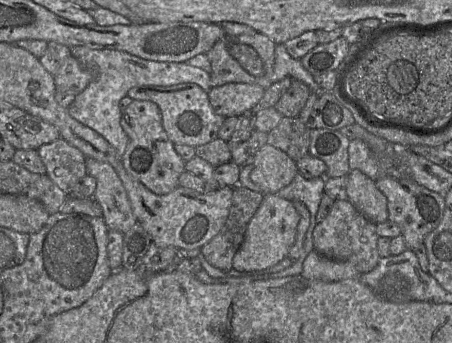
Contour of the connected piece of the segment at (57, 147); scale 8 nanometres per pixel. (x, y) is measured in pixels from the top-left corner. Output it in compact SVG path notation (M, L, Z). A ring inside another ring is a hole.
M61 136L44 144L37 152L46 167L47 176L69 196L74 185L87 174L86 156Z

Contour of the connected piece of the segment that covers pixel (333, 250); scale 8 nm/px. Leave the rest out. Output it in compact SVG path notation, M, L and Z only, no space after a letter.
M347 199L334 200L328 215L313 231L315 251L330 259L350 262L361 274L372 271L379 263L378 238L376 224L365 218Z

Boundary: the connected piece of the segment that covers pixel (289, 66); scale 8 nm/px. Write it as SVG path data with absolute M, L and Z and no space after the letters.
M277 44L275 46L272 84L285 77L290 77L292 80L303 82L308 86L310 92L322 90L315 81L314 76L303 67L300 59L290 56L284 44Z

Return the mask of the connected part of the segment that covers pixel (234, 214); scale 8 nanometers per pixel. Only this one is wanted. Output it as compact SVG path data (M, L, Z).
M240 185L232 187L232 201L221 230L201 248L201 254L223 271L233 268L232 260L242 244L247 225L260 206L264 194Z

